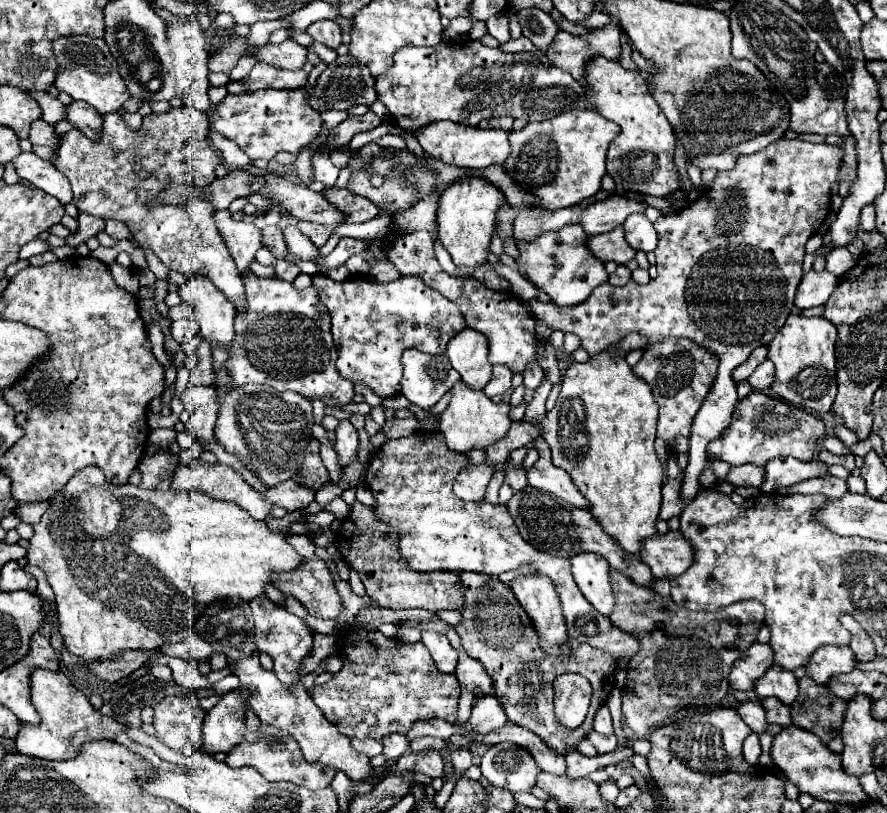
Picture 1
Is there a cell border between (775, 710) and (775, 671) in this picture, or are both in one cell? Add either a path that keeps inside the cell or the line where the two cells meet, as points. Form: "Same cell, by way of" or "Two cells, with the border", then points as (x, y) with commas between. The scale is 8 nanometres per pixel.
Two cells, with the border (761, 699), (773, 696), (778, 698), (778, 700), (784, 702), (784, 704), (791, 705)

